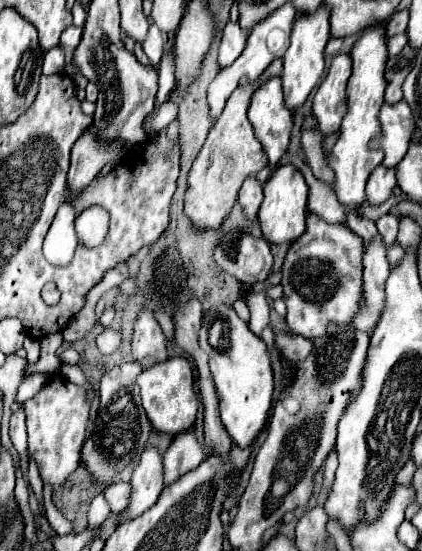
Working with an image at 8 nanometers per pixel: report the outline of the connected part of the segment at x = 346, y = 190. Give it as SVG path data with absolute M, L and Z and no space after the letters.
M382 27L376 31L362 33L352 49L354 71L346 89L346 117L340 127L340 135L332 153L328 155L328 167L334 171L334 191L344 207L354 207L366 201L366 181L370 173L382 163L382 151L368 147L370 139L378 135L378 109L384 103L384 63L386 63L386 33Z

